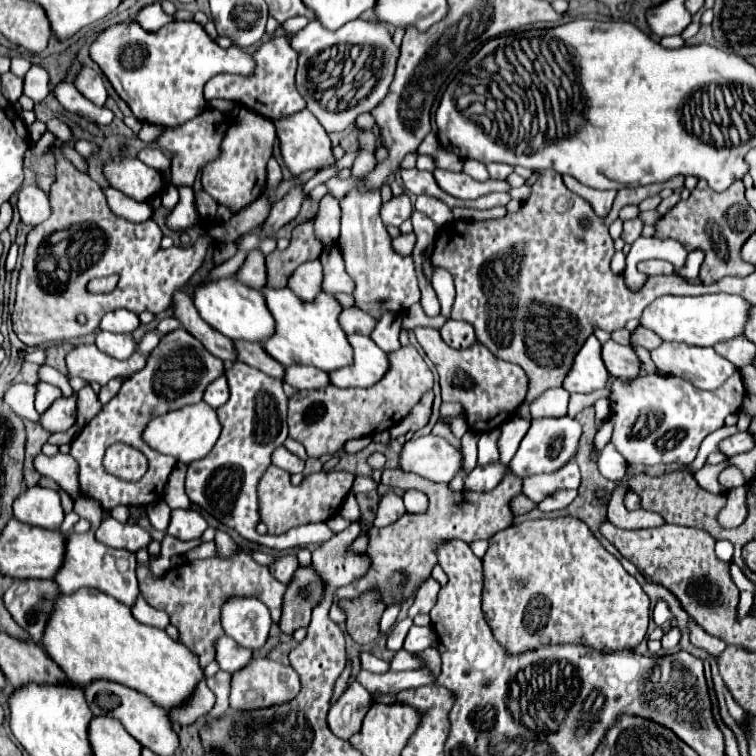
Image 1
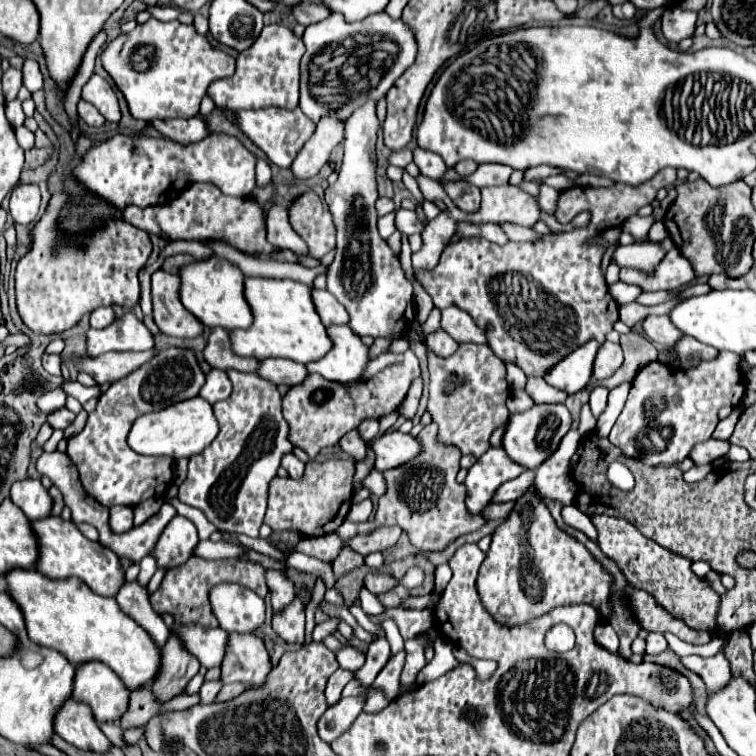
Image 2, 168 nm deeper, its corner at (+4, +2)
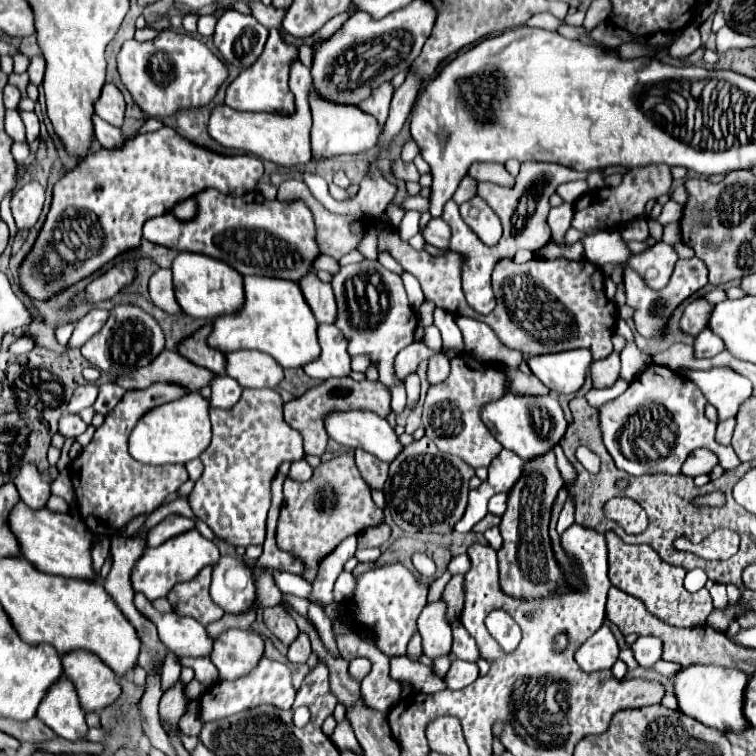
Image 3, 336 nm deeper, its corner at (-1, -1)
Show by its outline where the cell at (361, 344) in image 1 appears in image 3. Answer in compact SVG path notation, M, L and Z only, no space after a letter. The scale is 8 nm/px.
M318 325L318 339L320 339L320 357L312 363L306 363L302 369L308 377L326 381L330 377L346 377L350 373L350 355L346 351L348 341L344 339L342 331L334 325Z

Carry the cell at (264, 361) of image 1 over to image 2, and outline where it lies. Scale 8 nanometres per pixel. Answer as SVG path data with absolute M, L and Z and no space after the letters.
M213 328L211 336L209 336L209 344L205 348L203 358L213 366L213 368L221 368L221 370L229 370L229 368L237 368L241 372L257 372L259 368L259 360L255 358L245 358L233 352L231 348L231 338L229 332L223 328Z

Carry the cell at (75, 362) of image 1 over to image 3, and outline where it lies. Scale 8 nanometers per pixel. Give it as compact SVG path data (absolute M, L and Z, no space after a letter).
M162 351L148 367L118 377L118 385L132 391L144 389L152 383L176 383L188 391L200 391L212 383L216 375L204 367L196 367L176 351Z

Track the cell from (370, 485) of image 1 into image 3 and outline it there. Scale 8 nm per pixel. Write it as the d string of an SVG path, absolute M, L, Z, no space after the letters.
M360 409L330 411L324 417L324 427L326 427L328 437L334 439L336 443L340 443L344 447L352 447L352 449L364 449L364 451L368 451L388 463L394 461L396 455L402 451L402 445L398 443L398 437L396 437L394 429L390 427L390 423L372 411L360 411Z

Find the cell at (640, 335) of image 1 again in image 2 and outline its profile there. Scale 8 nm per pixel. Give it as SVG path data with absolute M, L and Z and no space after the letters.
M649 316L643 322L643 330L647 338L659 346L673 346L683 334L671 324L667 316Z

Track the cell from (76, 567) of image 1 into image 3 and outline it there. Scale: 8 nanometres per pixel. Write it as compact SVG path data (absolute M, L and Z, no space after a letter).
M18 501L16 507L12 507L10 511L8 523L10 523L10 531L16 535L22 557L26 557L36 569L52 575L62 575L62 577L96 579L96 573L92 569L92 559L90 559L92 533L88 531L82 519L64 513L54 513L48 507L28 509L26 503Z

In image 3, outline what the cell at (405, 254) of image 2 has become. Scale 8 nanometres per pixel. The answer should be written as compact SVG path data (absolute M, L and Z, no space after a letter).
M426 299L426 301L424 301L424 305L422 305L422 307L420 307L420 311L418 311L420 325L424 325L424 327L432 325L432 311L434 311L434 303Z

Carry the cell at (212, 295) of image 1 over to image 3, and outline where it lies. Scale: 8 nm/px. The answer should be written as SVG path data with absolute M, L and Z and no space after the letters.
M184 251L174 259L172 273L174 273L176 301L180 309L190 317L214 319L218 315L236 311L244 303L242 275L218 259Z

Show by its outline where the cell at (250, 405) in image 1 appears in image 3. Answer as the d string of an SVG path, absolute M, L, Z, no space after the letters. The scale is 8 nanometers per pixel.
M244 389L240 401L228 409L210 409L212 443L200 455L204 473L188 495L190 507L214 535L232 545L262 545L270 509L270 483L284 461L304 457L302 437L282 419L282 399L274 389Z

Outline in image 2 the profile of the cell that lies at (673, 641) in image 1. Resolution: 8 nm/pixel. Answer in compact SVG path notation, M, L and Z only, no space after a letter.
M653 632L653 634L647 636L647 648L645 648L647 654L659 654L665 648L667 648L667 640L661 632Z

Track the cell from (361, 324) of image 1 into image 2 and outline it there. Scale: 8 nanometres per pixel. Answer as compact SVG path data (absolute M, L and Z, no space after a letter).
M313 288L313 302L315 302L315 308L317 308L323 324L327 324L327 326L347 324L347 310L331 296L331 292Z

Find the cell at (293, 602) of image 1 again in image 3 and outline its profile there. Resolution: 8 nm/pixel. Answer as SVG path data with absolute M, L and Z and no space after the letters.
M300 633L298 639L292 643L292 647L288 649L288 661L292 661L292 663L306 663L310 653L312 653L312 649L310 649L308 635Z

